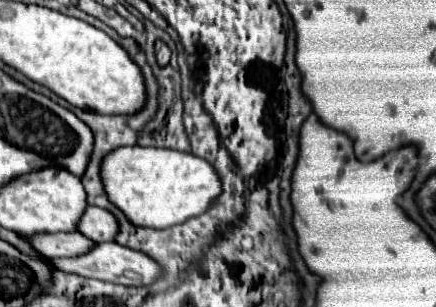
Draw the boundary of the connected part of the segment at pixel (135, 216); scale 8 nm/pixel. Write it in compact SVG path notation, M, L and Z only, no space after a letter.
M119 147L105 157L101 175L109 201L115 203L131 223L153 229L167 229L203 215L223 191L221 177L209 161L175 149Z

